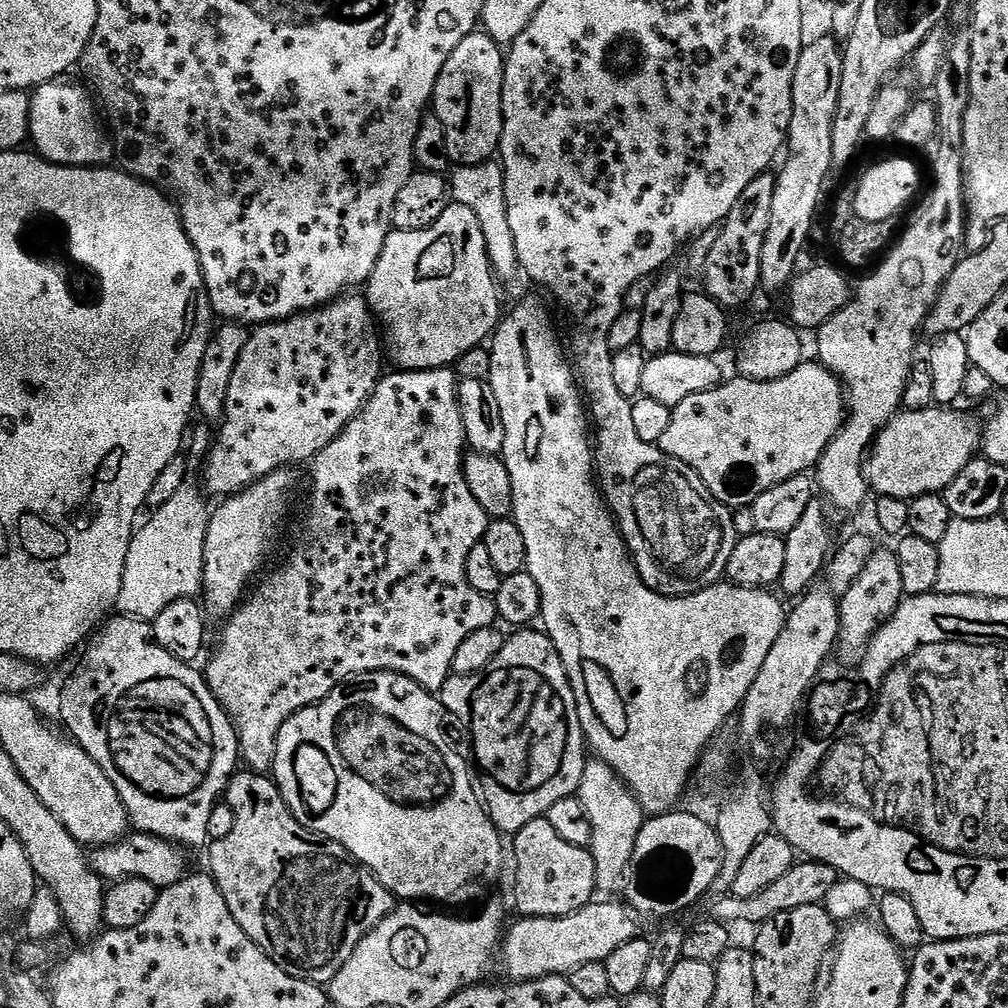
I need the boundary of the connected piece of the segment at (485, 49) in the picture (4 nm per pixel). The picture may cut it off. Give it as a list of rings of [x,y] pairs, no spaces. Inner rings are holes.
[[[477,30],[471,32],[446,58],[446,66],[442,66],[442,74],[438,74],[438,82],[434,86],[431,107],[442,122],[442,130],[446,130],[446,150],[448,159],[453,165],[484,164],[497,155],[504,129],[504,61],[505,53],[501,45],[489,38],[487,32]]]

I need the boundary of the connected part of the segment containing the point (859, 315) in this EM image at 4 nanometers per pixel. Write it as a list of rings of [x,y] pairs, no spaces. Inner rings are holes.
[[[966,28],[957,31],[932,87],[938,142],[932,156],[932,176],[936,179],[932,193],[917,210],[904,237],[902,232],[891,251],[865,275],[869,276],[861,282],[860,288],[858,284],[847,306],[838,310],[838,314],[830,317],[815,333],[819,363],[829,368],[844,385],[846,415],[840,433],[830,446],[826,446],[814,469],[814,480],[819,491],[820,488],[824,491],[823,499],[844,512],[854,511],[863,502],[864,495],[869,495],[864,462],[872,441],[886,422],[901,411],[906,382],[914,363],[916,335],[925,327],[928,312],[956,269],[956,261],[962,252],[966,223],[964,124],[970,100],[972,53],[971,31]]]

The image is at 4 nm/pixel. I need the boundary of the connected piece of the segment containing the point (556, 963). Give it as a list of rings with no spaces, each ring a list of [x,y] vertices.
[[[593,902],[584,908],[574,910],[574,914],[565,916],[525,916],[517,919],[517,924],[512,929],[505,931],[502,936],[502,956],[504,952],[504,972],[507,979],[512,982],[522,980],[537,980],[543,976],[567,977],[578,966],[584,966],[586,962],[603,962],[618,950],[618,946],[624,946],[626,942],[637,939],[637,917],[623,903],[599,904]]]

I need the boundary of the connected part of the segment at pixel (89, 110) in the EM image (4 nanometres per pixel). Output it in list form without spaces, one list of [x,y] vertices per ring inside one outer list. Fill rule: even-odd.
[[[63,79],[51,80],[31,93],[28,130],[31,143],[36,143],[35,151],[52,164],[69,164],[71,168],[111,165],[114,160],[114,141],[109,129],[102,123],[101,113],[89,89],[64,83]]]

